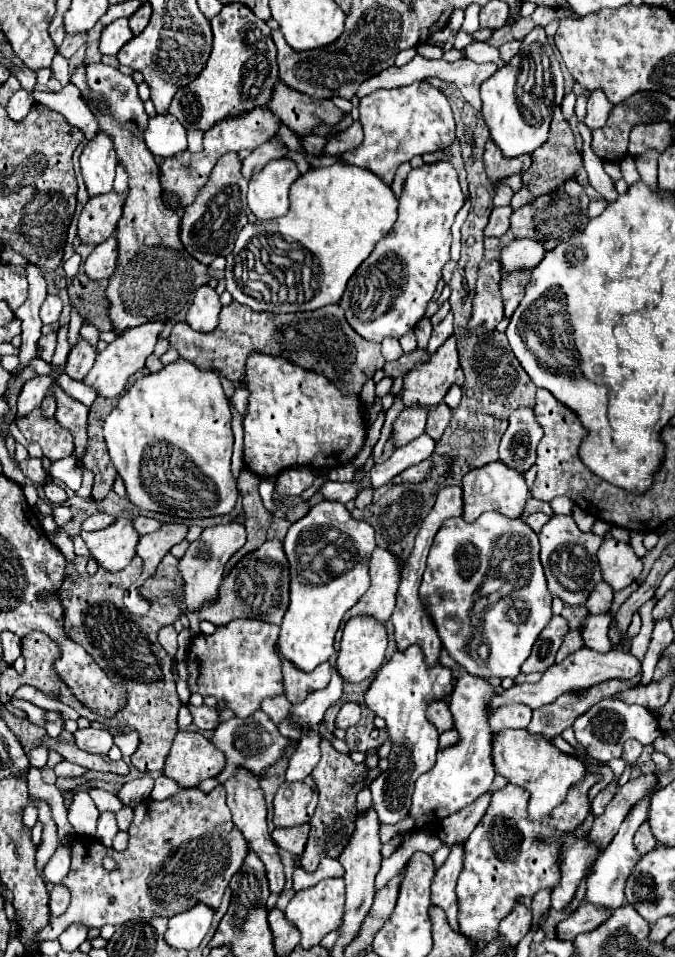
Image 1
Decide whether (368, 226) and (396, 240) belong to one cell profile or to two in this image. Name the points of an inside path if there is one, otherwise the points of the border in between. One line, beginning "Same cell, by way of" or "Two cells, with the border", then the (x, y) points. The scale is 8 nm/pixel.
Two cells, with the border (339, 301), (353, 273), (369, 258), (371, 251), (377, 246), (377, 243), (391, 232), (398, 217), (398, 198)

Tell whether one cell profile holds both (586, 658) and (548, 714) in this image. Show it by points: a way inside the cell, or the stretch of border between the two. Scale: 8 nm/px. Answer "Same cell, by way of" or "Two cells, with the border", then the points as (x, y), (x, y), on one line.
Two cells, with the border (532, 710), (549, 703), (554, 703), (561, 695), (587, 690), (593, 688), (597, 683), (602, 683), (609, 679), (631, 680)

